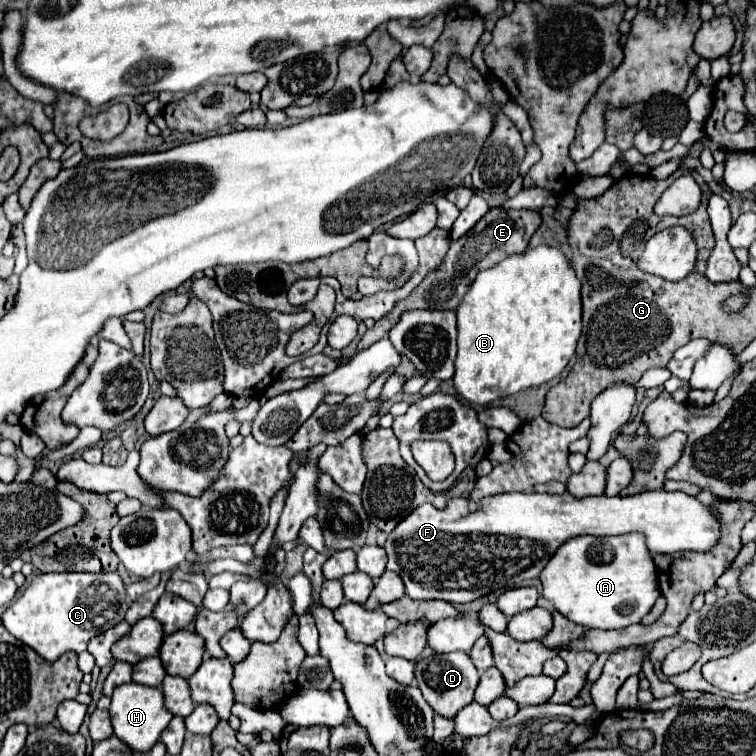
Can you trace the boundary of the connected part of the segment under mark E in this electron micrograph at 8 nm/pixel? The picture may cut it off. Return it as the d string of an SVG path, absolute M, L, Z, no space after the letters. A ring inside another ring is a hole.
M491 208L487 212L487 216L483 220L479 220L479 226L475 226L475 230L471 230L471 234L467 234L467 238L459 238L459 242L451 244L443 264L437 270L433 270L431 274L427 274L423 278L423 282L409 294L409 298L399 300L389 314L385 314L381 320L377 320L375 326L363 334L357 350L369 348L377 340L381 340L387 334L387 330L395 324L395 318L399 318L399 314L403 310L415 310L415 308L455 310L459 306L459 302L463 300L463 296L467 294L467 290L471 288L473 280L477 278L477 272L493 268L495 264L499 264L503 258L507 258L511 254L523 254L537 228L539 228L539 212L531 212L531 210L503 212L501 208Z

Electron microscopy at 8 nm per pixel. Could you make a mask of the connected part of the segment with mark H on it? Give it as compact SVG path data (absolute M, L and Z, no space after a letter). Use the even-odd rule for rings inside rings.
M127 682L115 688L111 696L111 722L113 722L113 734L117 734L119 740L127 742L133 750L149 750L161 736L161 732L169 726L173 714L165 708L165 696L159 688L143 686L135 682Z

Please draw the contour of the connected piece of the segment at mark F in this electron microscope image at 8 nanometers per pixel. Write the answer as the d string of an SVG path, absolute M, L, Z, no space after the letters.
M647 490L635 496L587 496L587 498L575 498L573 494L565 492L565 494L537 494L537 492L507 492L507 494L495 494L495 496L487 496L483 498L483 502L473 502L469 498L451 498L451 502L445 508L435 508L433 504L421 504L419 508L415 508L409 516L405 516L395 530L389 534L387 542L385 542L385 550L389 556L387 562L387 570L395 570L407 590L407 596L417 598L417 600L445 600L449 604L467 604L473 602L481 596L487 596L499 588L515 588L521 586L523 580L535 578L543 566L547 564L547 560L555 554L555 550L569 538L579 536L579 534L593 534L593 536L617 536L617 534L627 534L627 532L643 532L647 538L647 548L653 554L671 554L671 552L679 552L679 550L709 550L717 538L719 538L719 524L715 514L711 512L709 506L703 506L701 502L697 502L693 496L687 496L683 492L665 492L665 490Z

